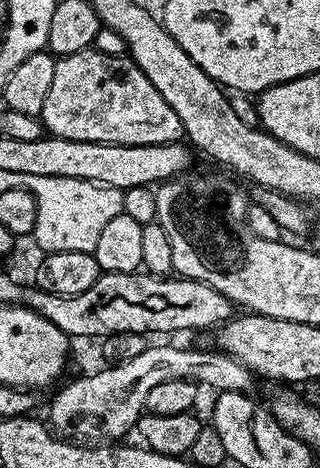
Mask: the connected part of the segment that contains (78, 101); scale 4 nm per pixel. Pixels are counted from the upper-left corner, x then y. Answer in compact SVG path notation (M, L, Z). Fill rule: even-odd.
M96 48L83 49L74 55L59 58L54 67L54 80L46 94L46 107L42 107L39 118L47 132L54 137L74 139L75 141L93 141L111 145L157 145L179 141L182 137L180 120L166 99L146 79L146 75L131 59L125 55L102 55Z

